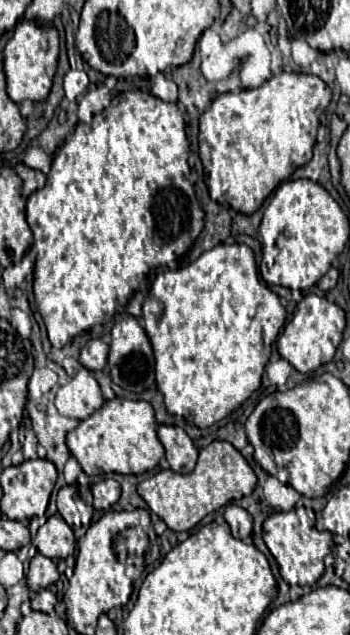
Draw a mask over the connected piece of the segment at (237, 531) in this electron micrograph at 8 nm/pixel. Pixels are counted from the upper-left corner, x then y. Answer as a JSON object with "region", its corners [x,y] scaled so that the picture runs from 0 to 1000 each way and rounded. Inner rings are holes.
{"region":[[[651,795],[640,805],[640,817],[663,833],[663,843],[674,849],[709,849],[720,839],[720,811],[674,795]]]}

